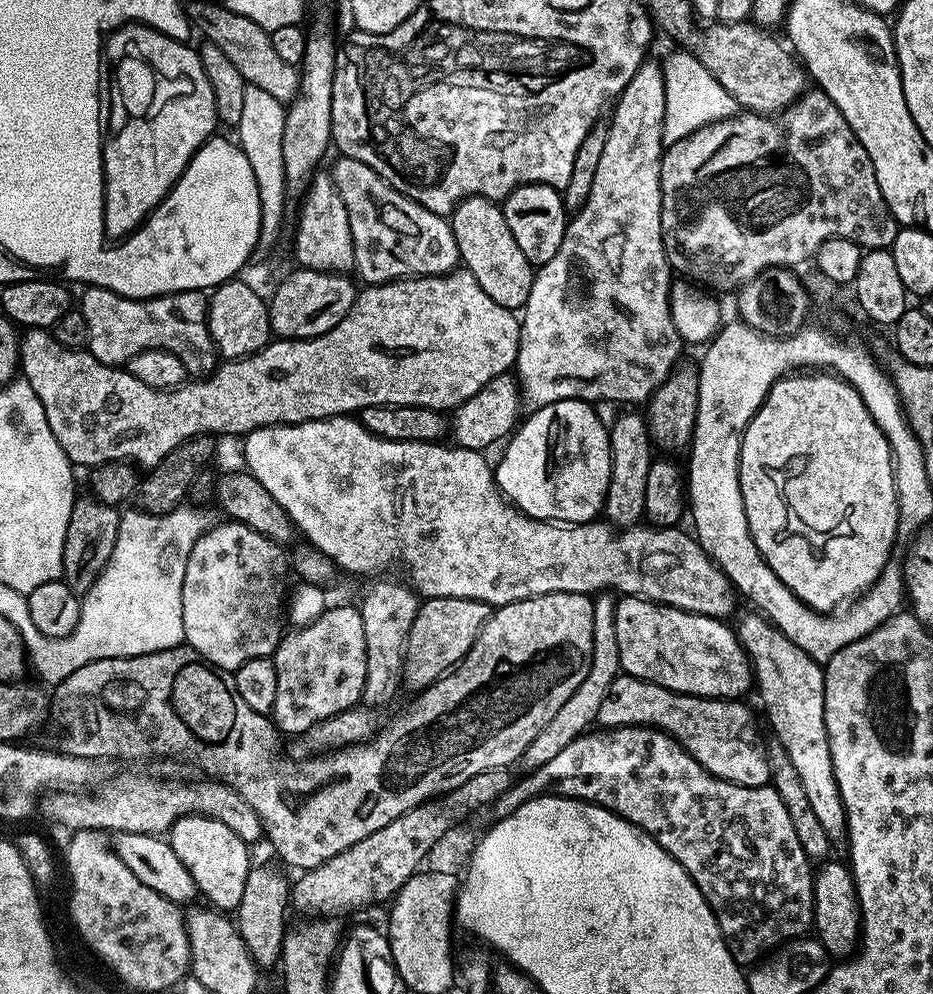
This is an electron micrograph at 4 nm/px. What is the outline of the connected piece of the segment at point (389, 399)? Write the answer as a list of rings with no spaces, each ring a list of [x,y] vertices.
[[[457,270],[449,272],[447,276],[413,276],[402,280],[389,280],[387,284],[369,284],[361,287],[356,293],[354,306],[350,306],[346,318],[342,318],[342,322],[338,322],[334,330],[315,336],[312,340],[276,338],[273,341],[273,344],[266,345],[261,352],[256,352],[253,356],[244,356],[241,360],[228,360],[225,364],[223,361],[215,372],[210,372],[203,378],[192,378],[181,384],[179,388],[161,390],[146,386],[146,382],[138,382],[138,378],[134,378],[134,374],[130,374],[123,367],[98,362],[98,358],[94,358],[86,350],[67,348],[66,345],[59,344],[51,331],[29,328],[23,333],[20,342],[19,371],[34,390],[38,402],[42,402],[42,410],[46,410],[46,422],[50,422],[50,430],[54,438],[58,438],[58,446],[62,446],[62,450],[73,465],[95,466],[105,464],[108,460],[123,460],[135,462],[141,469],[144,467],[144,470],[151,470],[154,465],[166,458],[166,454],[170,454],[170,450],[174,450],[192,436],[225,432],[228,436],[240,438],[254,431],[255,428],[265,428],[271,424],[301,424],[307,420],[327,420],[329,416],[356,414],[366,407],[384,405],[409,404],[437,410],[445,410],[444,408],[455,410],[459,404],[466,402],[466,398],[478,394],[478,390],[482,390],[486,382],[505,375],[513,367],[516,350],[520,347],[520,333],[517,313],[511,308],[498,306],[498,302],[494,302],[494,298],[490,298],[490,294],[486,294],[486,290],[478,286],[478,278],[474,278],[474,274],[470,274],[467,270]]]

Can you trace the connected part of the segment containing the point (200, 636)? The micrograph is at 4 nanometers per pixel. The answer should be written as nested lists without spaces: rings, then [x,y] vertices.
[[[225,522],[213,523],[208,532],[203,532],[194,542],[194,550],[190,550],[190,558],[186,558],[186,578],[182,578],[182,626],[184,627],[184,638],[187,647],[192,648],[198,654],[202,654],[204,660],[208,660],[215,668],[221,668],[227,672],[234,673],[236,669],[242,667],[251,659],[262,659],[271,657],[276,648],[280,645],[282,631],[280,632],[280,616],[282,620],[282,609],[286,604],[286,588],[284,592],[284,583],[290,577],[290,560],[285,550],[279,543],[273,541],[270,537],[263,536],[258,530],[251,529],[247,524]]]

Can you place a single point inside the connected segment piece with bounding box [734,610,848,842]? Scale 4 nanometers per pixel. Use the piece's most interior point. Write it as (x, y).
(791, 684)

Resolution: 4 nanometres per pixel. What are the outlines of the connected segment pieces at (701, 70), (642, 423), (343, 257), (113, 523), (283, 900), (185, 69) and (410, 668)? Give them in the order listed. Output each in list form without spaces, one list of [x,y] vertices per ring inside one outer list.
[[[675,50],[663,61],[666,86],[666,112],[663,114],[662,140],[665,147],[688,137],[708,124],[737,115],[739,104],[732,94],[687,50]]]
[[[636,410],[621,412],[624,413],[608,428],[612,469],[610,486],[602,509],[607,523],[617,530],[635,528],[645,519],[646,474],[650,474],[650,466],[654,459],[654,441],[651,432],[648,431],[647,419],[641,413],[639,416],[636,413],[639,411]]]
[[[328,174],[312,177],[300,204],[300,217],[296,220],[296,264],[301,268],[348,274],[355,269],[354,238],[350,234],[350,218],[346,206]]]
[[[91,494],[81,495],[74,502],[70,522],[66,526],[66,542],[62,546],[62,579],[71,592],[89,592],[97,578],[104,573],[106,562],[110,562],[110,554],[114,552],[120,517],[121,513],[113,505],[103,504]]]
[[[262,866],[251,867],[246,878],[242,899],[234,912],[234,922],[248,952],[261,969],[279,963],[281,946],[288,929],[286,910],[290,908],[290,882],[278,871]]]
[[[131,22],[125,23],[114,32],[109,32],[104,41],[102,63],[98,68],[98,104],[101,121],[106,122],[106,135],[102,140],[104,145],[104,231],[109,237],[123,238],[135,232],[148,219],[148,215],[161,204],[169,190],[176,185],[176,179],[182,175],[190,158],[208,141],[209,136],[217,131],[214,90],[200,65],[199,51],[195,47],[188,47],[192,46],[179,40],[171,40],[154,28],[145,28],[142,24]]]
[[[470,598],[425,599],[414,618],[414,624],[410,626],[404,647],[403,687],[423,690],[433,680],[439,680],[451,672],[468,653],[470,646],[474,646],[482,626],[491,618],[493,611],[493,605]]]

